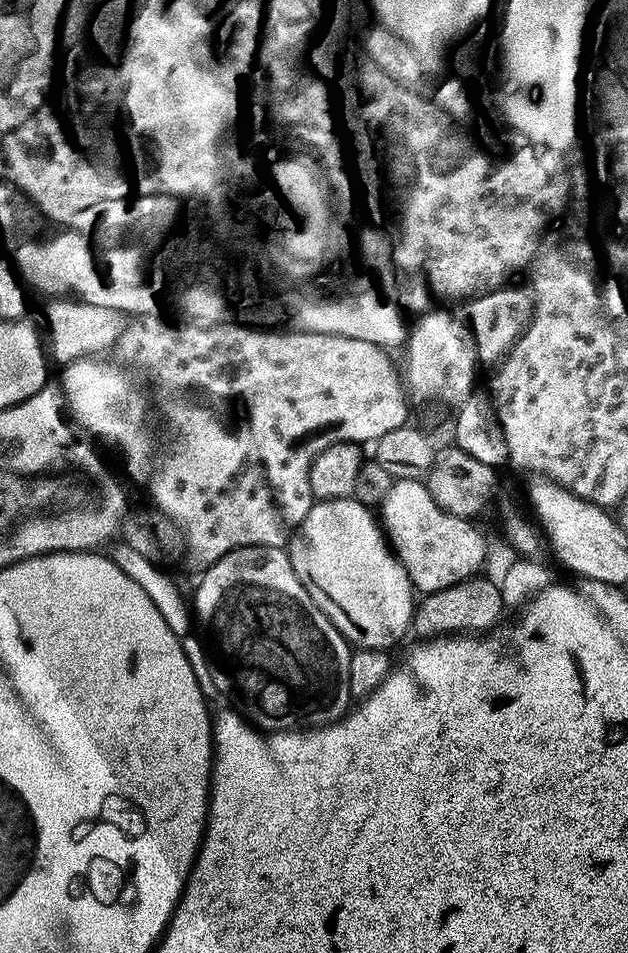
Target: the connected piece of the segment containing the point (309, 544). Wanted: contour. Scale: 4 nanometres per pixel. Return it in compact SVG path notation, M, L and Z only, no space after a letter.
M351 498L316 500L310 510L306 510L306 518L294 526L294 534L290 534L286 551L298 578L306 586L308 599L315 611L345 641L353 645L384 646L401 635L404 615L410 612L410 597L398 578L394 558L390 558L377 509L362 506Z

